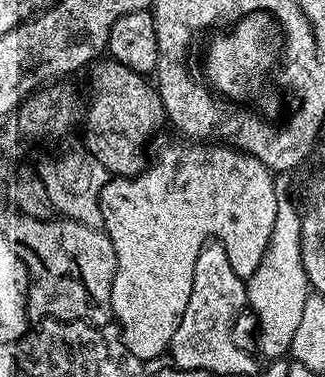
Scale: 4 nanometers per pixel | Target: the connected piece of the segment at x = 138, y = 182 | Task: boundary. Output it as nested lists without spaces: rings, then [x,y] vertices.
[[[179,141],[183,143],[167,143],[159,152],[154,152],[153,158],[148,162],[144,171],[140,175],[128,175],[126,177],[108,178],[105,189],[101,189],[99,204],[101,205],[101,217],[103,218],[102,230],[107,232],[111,238],[111,244],[115,250],[115,276],[113,277],[113,289],[111,290],[111,313],[114,322],[117,324],[133,357],[150,361],[155,359],[159,354],[166,352],[171,346],[173,333],[177,333],[177,325],[181,325],[181,317],[185,313],[185,305],[189,305],[189,293],[191,292],[191,278],[193,277],[193,265],[201,253],[203,244],[208,242],[212,237],[219,237],[222,233],[223,219],[222,215],[231,215],[236,211],[237,214],[243,215],[247,211],[247,206],[251,203],[251,215],[255,219],[264,219],[264,224],[270,225],[275,220],[275,204],[277,194],[275,195],[275,183],[273,173],[257,157],[246,155],[243,151],[237,151],[234,147],[225,147],[222,145],[208,145],[203,141]]]

